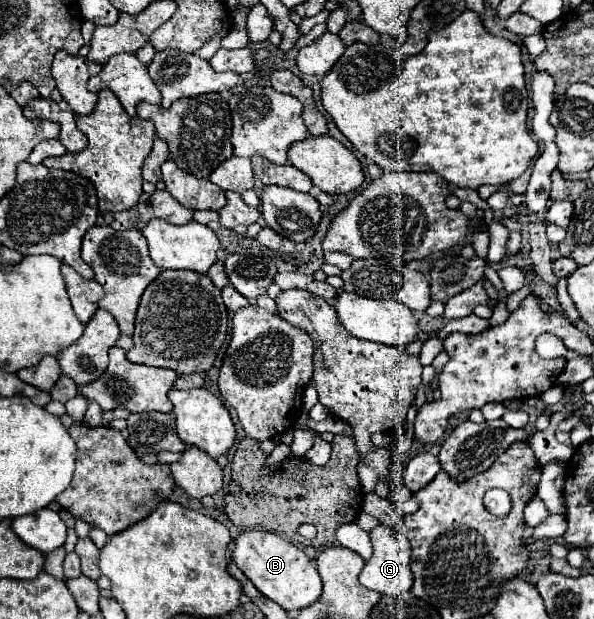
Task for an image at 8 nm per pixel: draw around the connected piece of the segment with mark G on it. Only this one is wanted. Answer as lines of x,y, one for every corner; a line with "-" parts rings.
378,525
370,531
370,539
374,545
374,555
366,561
362,573
360,573
360,583
366,589
386,593
392,597
400,597
410,593
412,589
412,571
410,571
410,541
394,531
392,527

